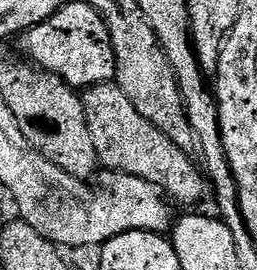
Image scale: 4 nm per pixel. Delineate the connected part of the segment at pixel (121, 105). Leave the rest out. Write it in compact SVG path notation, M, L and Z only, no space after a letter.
M114 82L106 84L96 84L92 88L83 89L82 99L86 110L86 122L90 126L90 138L94 138L94 150L96 159L109 172L121 172L122 174L134 174L134 178L142 178L154 186L158 186L164 191L169 201L180 204L196 204L206 196L206 178L201 169L192 162L192 156L183 152L158 126L146 122L138 110L134 110L134 102L122 94L122 90Z

